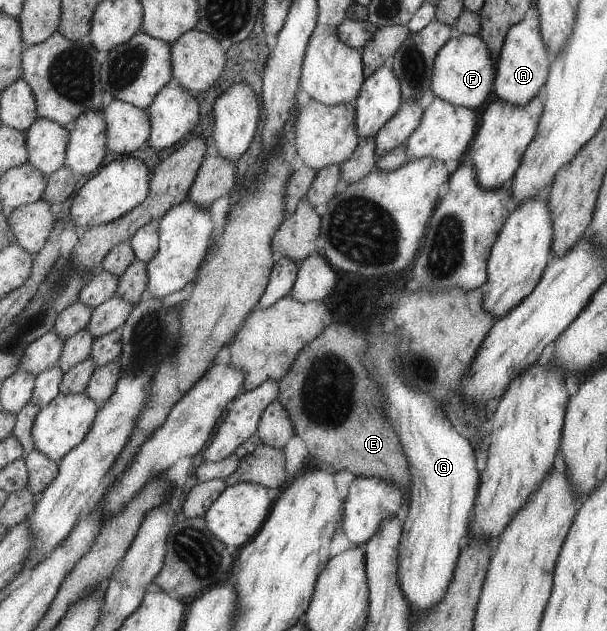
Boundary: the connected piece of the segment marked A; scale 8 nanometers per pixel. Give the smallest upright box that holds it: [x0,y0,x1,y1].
[493,18,552,105]

